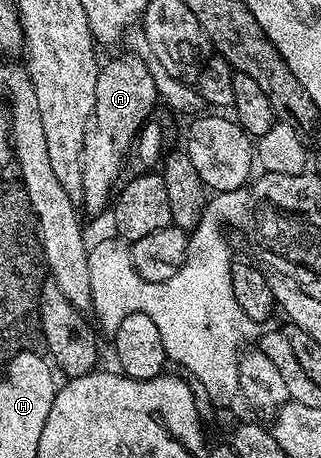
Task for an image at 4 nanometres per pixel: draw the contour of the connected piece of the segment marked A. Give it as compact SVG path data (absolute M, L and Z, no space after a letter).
M125 51L121 57L112 57L101 64L94 99L94 115L82 151L83 208L88 208L92 213L102 212L107 205L109 208L110 198L114 193L112 181L121 180L120 172L124 169L124 160L130 157L136 138L140 136L141 127L157 105L154 75L150 75L145 58Z

